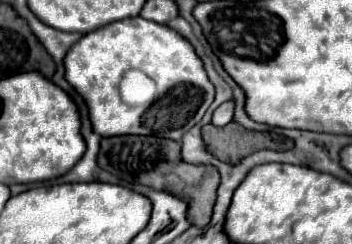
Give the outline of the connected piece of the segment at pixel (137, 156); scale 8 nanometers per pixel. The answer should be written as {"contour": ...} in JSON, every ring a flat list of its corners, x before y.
{"contour":[[111,136,101,140,101,150,97,158,99,166,129,184,145,184,157,190,165,190,183,198,189,206,187,218,193,226,207,226,213,216,213,206,217,198,219,172,209,164,189,164,181,158,181,144,159,138,159,136]]}

